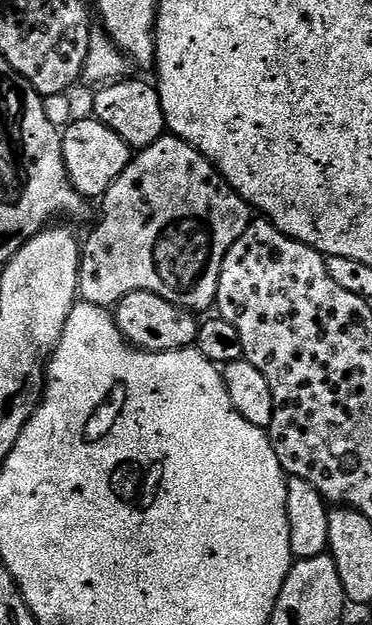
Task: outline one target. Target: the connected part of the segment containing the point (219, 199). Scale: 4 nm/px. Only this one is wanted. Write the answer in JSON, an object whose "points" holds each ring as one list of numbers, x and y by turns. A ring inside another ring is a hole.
{"points":[[172,135,161,137,155,143,151,143,151,147,140,150,130,160,129,166,123,171,123,175,119,175,119,179,115,179,115,183,111,183,111,187,100,198,101,205,101,222,94,227,89,233,89,238,84,238,83,252,81,255,81,288,79,297,82,301,89,301,93,305,104,305,106,307,116,306,117,302,126,297,128,293,135,291,151,291,155,295,159,295,163,299,167,299,171,303,175,303,179,307,190,311,198,311,197,309,212,310,217,304,217,292,219,291,219,279,223,271,223,259,227,255,227,251,231,251,231,247,240,239,247,231,247,227,251,223,251,206,249,202,242,199,222,177,221,172,216,169,194,145,188,145,183,139]]}

